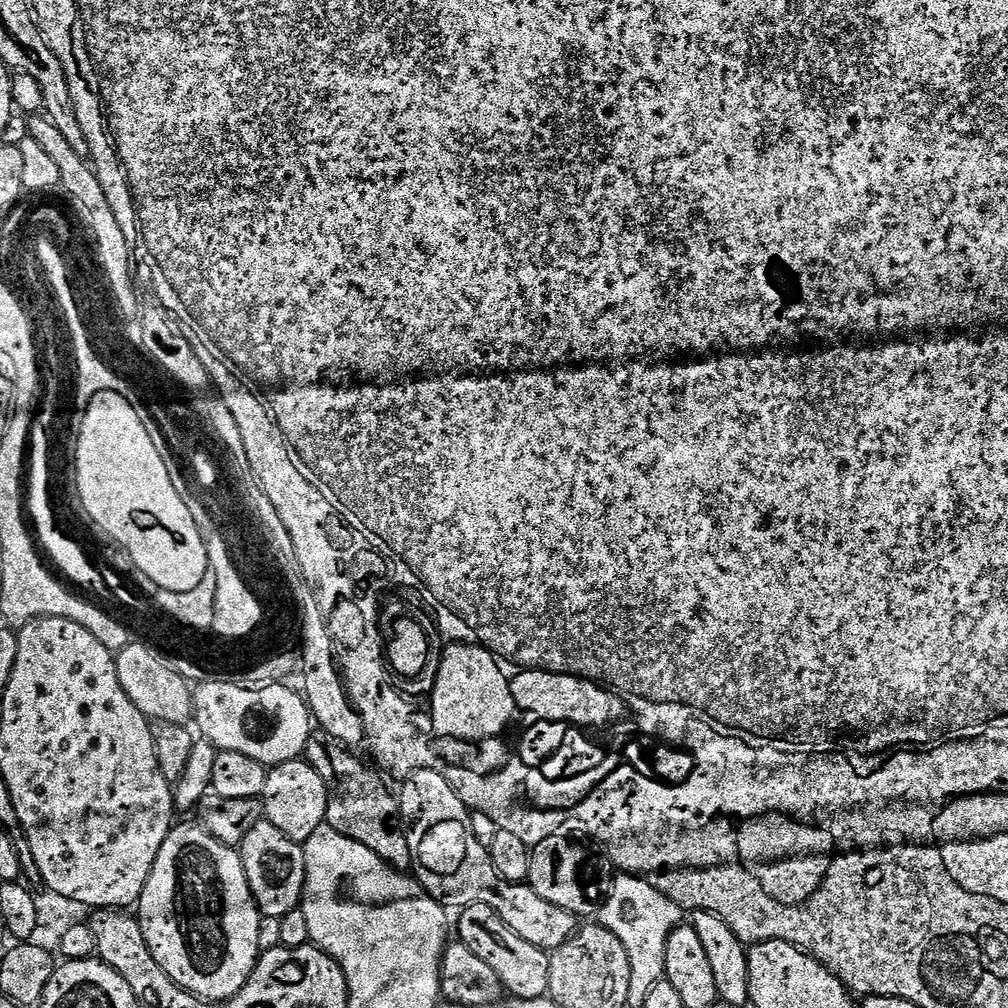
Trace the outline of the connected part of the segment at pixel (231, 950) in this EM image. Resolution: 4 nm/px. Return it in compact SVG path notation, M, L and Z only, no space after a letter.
M177 823L168 833L166 842L162 842L158 858L154 858L150 878L138 901L139 908L138 919L146 946L150 954L154 954L154 962L166 970L175 984L202 1000L213 1002L228 1000L246 986L262 955L258 938L262 917L237 849L218 842L218 838L211 836L199 823Z

